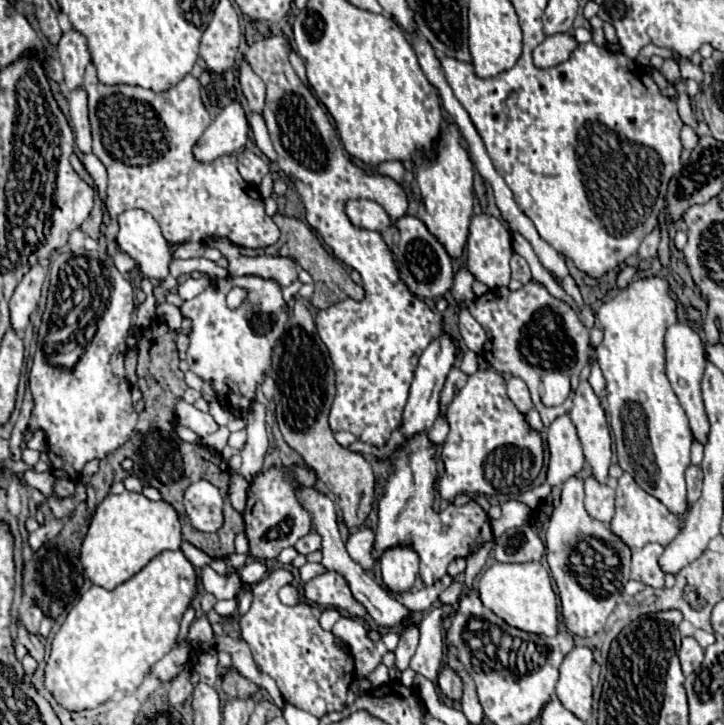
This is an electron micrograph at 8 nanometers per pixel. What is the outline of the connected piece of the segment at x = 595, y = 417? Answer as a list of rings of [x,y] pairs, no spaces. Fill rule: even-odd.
[[[580,382],[580,386],[576,388],[570,418],[578,430],[578,438],[582,442],[584,456],[592,466],[594,478],[602,484],[608,484],[612,440],[600,400],[588,382]]]

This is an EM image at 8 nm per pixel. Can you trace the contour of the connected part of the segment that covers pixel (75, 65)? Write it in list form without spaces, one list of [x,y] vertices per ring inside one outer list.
[[[70,30],[64,32],[58,42],[58,56],[64,66],[64,86],[66,90],[74,90],[82,86],[84,68],[90,62],[90,52],[84,34]]]

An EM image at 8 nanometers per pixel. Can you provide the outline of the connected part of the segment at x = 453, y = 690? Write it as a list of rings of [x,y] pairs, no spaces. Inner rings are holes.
[[[442,668],[442,672],[438,674],[438,686],[442,690],[442,694],[454,702],[458,702],[462,698],[462,680],[458,678],[456,672],[452,672],[450,668]]]

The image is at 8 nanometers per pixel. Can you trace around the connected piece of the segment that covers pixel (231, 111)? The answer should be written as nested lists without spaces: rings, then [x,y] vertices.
[[[232,100],[220,110],[216,120],[206,128],[194,148],[198,162],[212,162],[218,156],[232,154],[240,150],[248,140],[248,122],[242,106]]]

